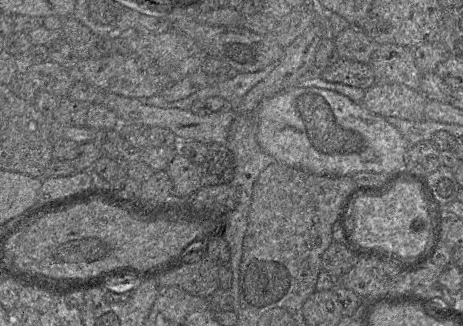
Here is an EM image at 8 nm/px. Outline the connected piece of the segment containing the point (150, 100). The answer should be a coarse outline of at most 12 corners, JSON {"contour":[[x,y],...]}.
{"contour":[[274,66],[231,75],[187,98],[167,102],[161,94],[146,99],[160,108],[190,110],[211,96],[235,108],[248,91],[269,76]]}

